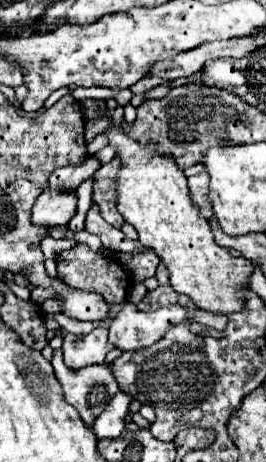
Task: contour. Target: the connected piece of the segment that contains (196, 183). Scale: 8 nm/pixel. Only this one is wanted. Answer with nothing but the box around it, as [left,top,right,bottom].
[189,173,213,217]

